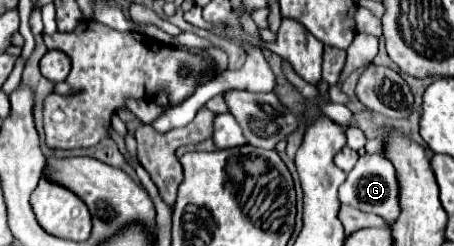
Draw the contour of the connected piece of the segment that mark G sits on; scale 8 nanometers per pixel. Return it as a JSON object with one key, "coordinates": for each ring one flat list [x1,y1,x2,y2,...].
{"coordinates":[[369,153,361,155,357,165,349,171,345,183,339,187,339,201,359,211,375,213,385,217,387,221,395,221,401,213,401,207,399,207,399,181,393,163,383,155,369,155]]}

